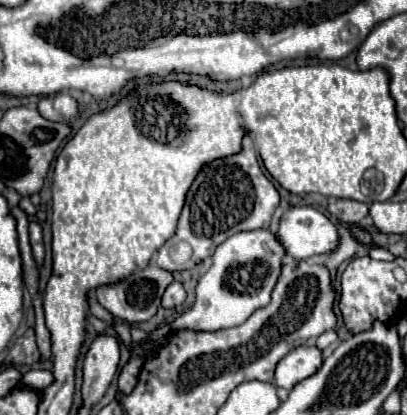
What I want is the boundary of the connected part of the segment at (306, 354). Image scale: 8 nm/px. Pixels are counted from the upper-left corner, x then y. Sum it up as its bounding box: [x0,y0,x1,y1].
[275,345,323,391]

